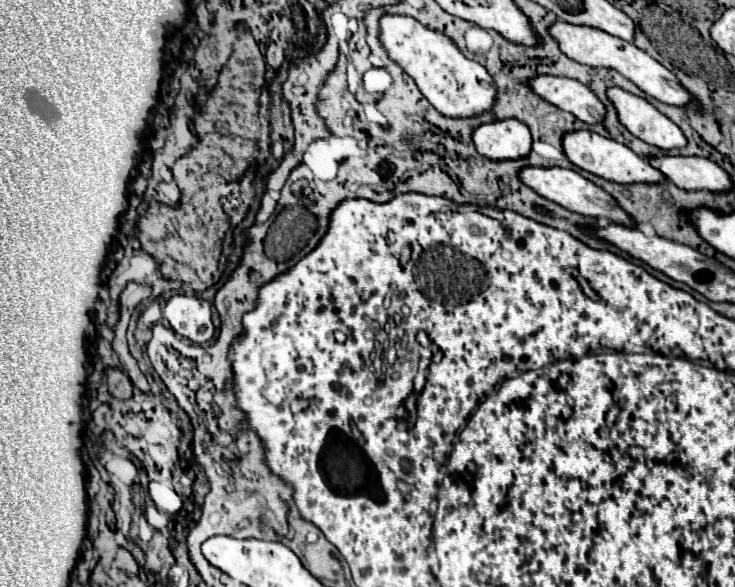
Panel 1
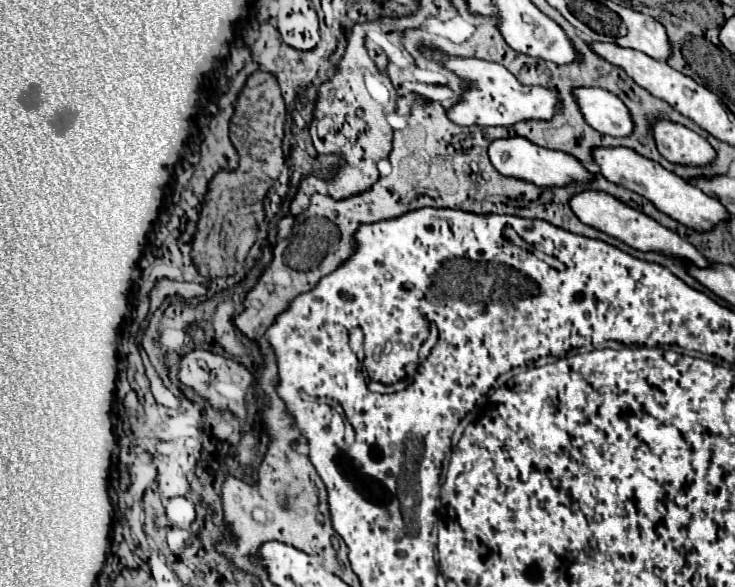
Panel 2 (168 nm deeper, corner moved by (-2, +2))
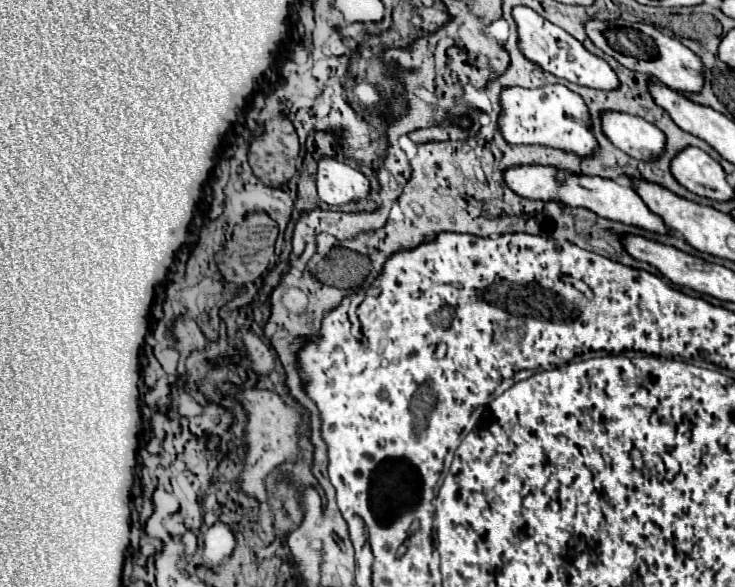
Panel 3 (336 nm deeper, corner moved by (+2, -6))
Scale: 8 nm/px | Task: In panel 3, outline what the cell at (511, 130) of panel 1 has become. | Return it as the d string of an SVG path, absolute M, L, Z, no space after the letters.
M532 164L532 166L510 166L504 170L504 182L508 188L524 198L530 200L544 200L544 202L560 202L564 206L582 206L592 212L596 212L602 218L614 220L614 222L624 222L632 226L640 226L644 230L652 232L668 232L664 222L656 214L648 210L648 206L640 200L640 196L632 190L628 180L606 180L600 176L582 176L582 174L566 174L562 180L558 178L560 168L556 166L542 166L542 164Z

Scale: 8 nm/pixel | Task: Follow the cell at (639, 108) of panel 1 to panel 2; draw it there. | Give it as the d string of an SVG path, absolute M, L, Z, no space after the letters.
M660 120L652 132L660 154L672 164L710 166L716 158L716 150L710 142L686 126Z

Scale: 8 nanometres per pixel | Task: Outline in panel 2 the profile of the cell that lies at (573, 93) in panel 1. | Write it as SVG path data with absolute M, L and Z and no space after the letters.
M576 88L576 96L586 122L594 130L610 136L632 134L634 122L630 110L616 94L602 88Z

